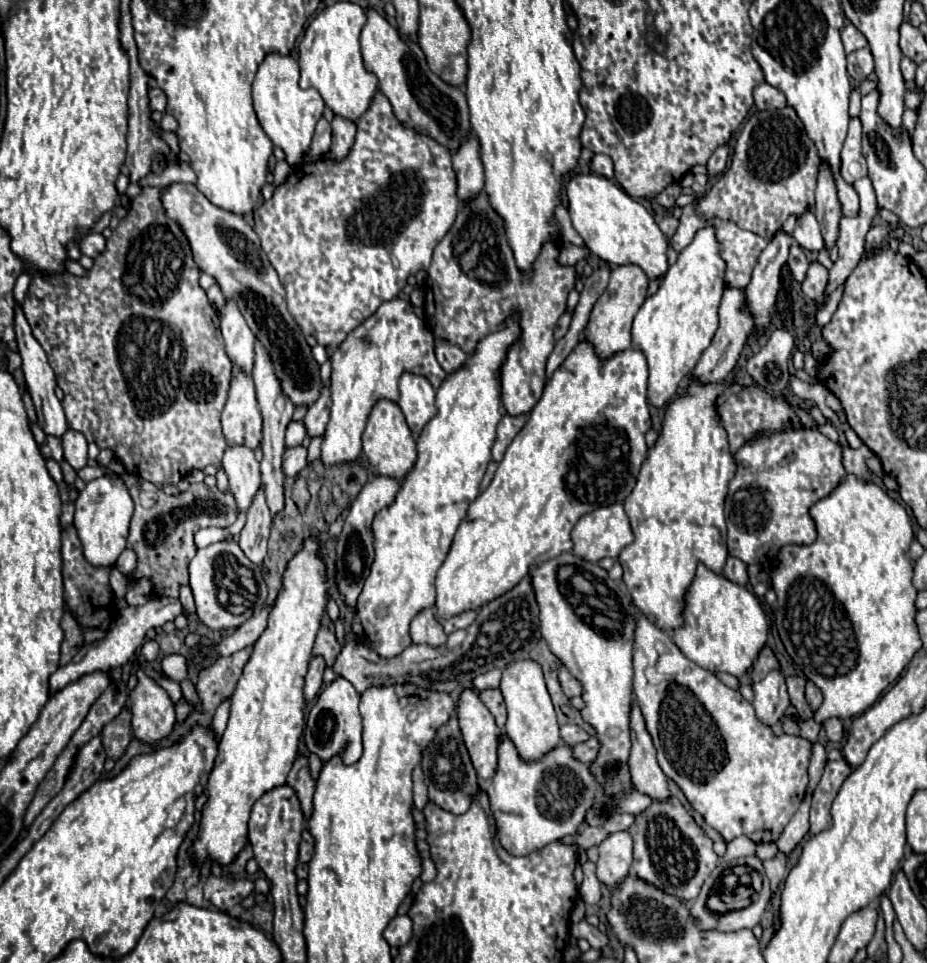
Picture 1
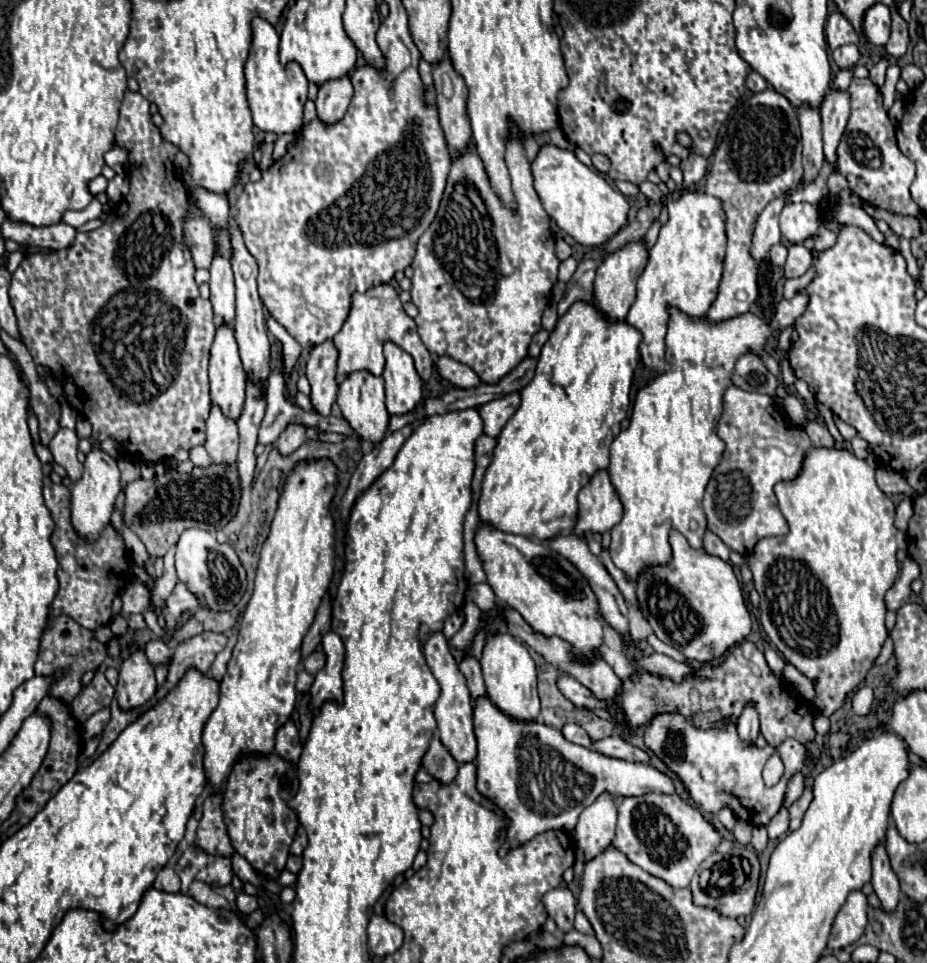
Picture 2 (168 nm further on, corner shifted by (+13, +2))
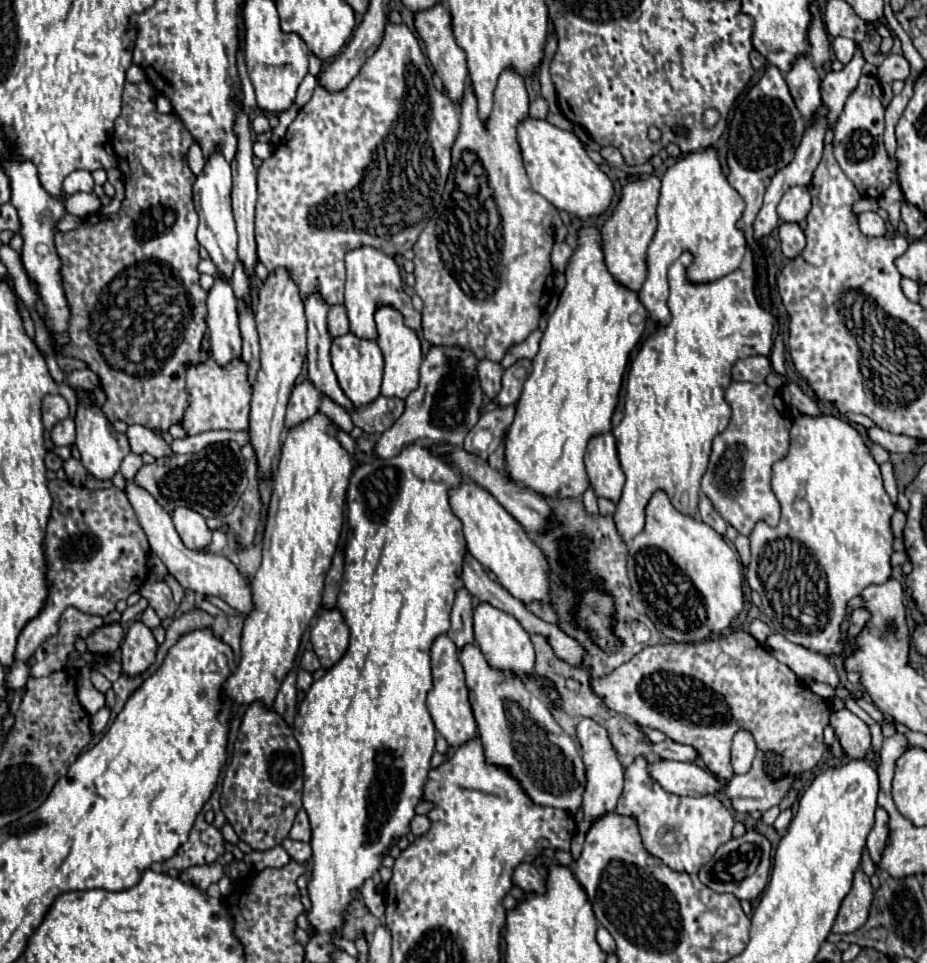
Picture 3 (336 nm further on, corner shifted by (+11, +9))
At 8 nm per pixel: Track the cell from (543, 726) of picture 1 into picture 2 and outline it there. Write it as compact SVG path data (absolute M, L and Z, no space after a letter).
M496 634L496 638L486 638L484 650L482 650L482 674L484 674L484 682L486 682L486 692L488 698L506 714L510 714L516 720L536 720L540 714L540 700L538 700L538 692L536 692L536 664L528 654L528 648L518 642L512 634Z

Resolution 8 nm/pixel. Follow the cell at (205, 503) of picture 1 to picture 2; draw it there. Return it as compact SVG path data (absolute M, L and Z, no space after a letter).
M214 462L208 468L194 466L190 474L166 470L164 474L154 476L152 480L138 478L130 482L124 490L126 494L124 520L130 526L130 530L144 542L150 554L146 570L152 572L154 558L164 556L168 548L176 544L182 530L192 526L208 530L212 534L222 530L238 510L240 492L242 490L236 466L220 466Z

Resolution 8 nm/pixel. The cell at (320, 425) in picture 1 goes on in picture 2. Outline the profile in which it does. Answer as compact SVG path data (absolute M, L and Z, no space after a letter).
M328 340L312 348L306 366L306 376L312 386L310 400L316 412L322 416L330 414L330 406L336 400L336 392L338 392L336 362L338 362L338 350L336 346L332 346L332 340Z

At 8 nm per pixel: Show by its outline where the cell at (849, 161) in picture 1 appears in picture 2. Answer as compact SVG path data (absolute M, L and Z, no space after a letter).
M828 90L820 104L822 134L824 134L824 156L830 164L836 162L836 148L840 136L850 118L850 94L848 90Z

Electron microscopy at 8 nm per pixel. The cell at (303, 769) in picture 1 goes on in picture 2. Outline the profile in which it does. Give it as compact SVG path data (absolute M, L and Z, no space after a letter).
M294 720L284 722L284 726L280 726L280 730L276 732L276 746L274 752L282 758L286 758L288 762L296 764L302 752L302 744L300 744L300 736L298 736L298 728L294 724Z

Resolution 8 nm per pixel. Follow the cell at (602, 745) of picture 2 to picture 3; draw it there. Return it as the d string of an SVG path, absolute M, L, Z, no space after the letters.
M666 739L662 743L654 743L652 751L660 759L670 759L670 761L692 761L696 757L696 751L690 745L680 745L672 739Z

